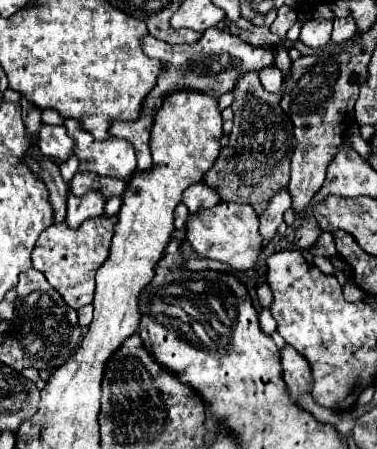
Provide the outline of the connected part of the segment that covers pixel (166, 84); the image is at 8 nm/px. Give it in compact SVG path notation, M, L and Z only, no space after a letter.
M211 27L203 33L203 37L195 43L187 45L171 45L165 41L159 41L151 35L143 39L143 51L145 55L151 55L159 61L163 61L163 73L157 79L157 85L149 93L145 101L143 115L137 121L115 121L111 125L111 135L119 139L127 139L133 143L135 153L137 153L137 171L145 171L151 167L151 151L149 151L149 131L153 125L153 115L161 107L161 99L169 95L175 89L193 89L193 91L203 91L213 97L223 95L225 91L231 91L235 87L235 81L239 81L247 71L261 71L267 65L275 63L275 51L267 47L253 47L245 41L241 41L233 33L225 33L217 27Z

